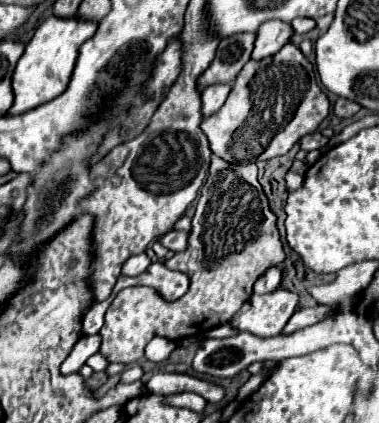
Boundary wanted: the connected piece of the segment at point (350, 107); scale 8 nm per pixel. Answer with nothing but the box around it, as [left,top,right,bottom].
[334,98,360,118]

